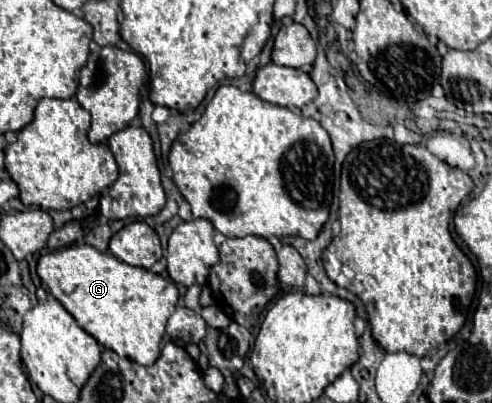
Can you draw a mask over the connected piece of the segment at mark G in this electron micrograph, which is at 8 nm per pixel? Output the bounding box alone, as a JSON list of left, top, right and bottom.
[37,245,179,365]

